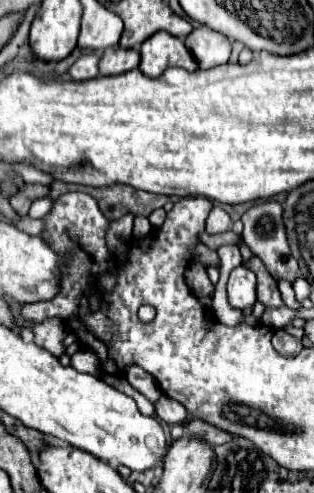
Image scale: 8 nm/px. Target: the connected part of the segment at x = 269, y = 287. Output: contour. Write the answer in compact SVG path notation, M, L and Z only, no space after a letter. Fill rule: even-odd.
M252 256L246 262L246 266L250 270L254 270L254 274L258 278L258 302L262 302L266 308L280 308L280 306L284 306L282 298L280 298L280 292L278 292L278 286L274 284L274 280L270 278L270 274L262 266L260 258Z

